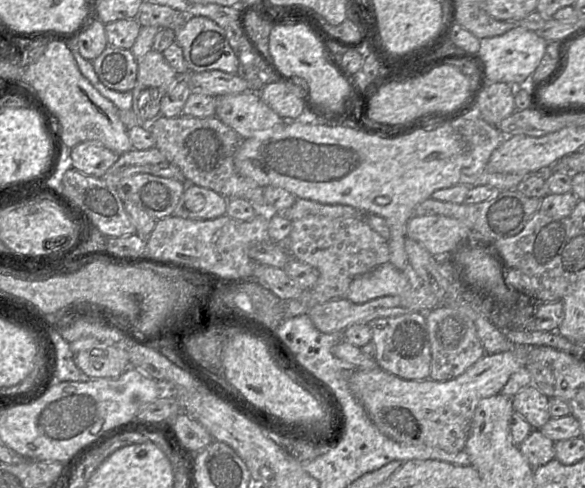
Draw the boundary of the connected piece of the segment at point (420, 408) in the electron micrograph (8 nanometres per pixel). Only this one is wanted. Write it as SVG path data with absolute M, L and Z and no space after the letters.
M513 348L503 353L485 354L463 374L449 381L405 380L377 368L354 370L349 377L349 388L373 424L391 440L458 453L465 448L479 401L501 393L509 377L525 365L526 352Z

